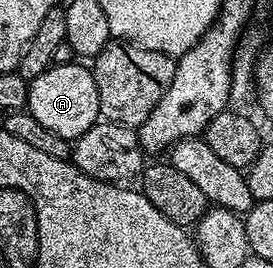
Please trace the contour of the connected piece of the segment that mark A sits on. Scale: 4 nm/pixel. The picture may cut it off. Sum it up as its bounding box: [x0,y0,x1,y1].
[26,63,100,141]

